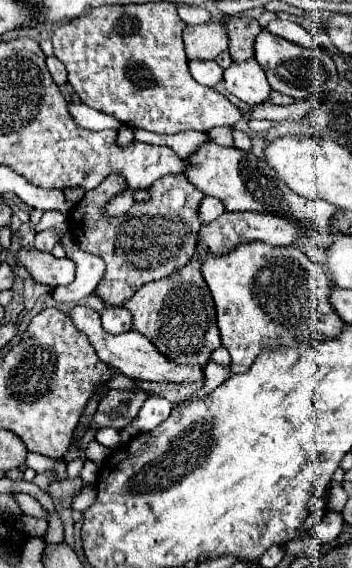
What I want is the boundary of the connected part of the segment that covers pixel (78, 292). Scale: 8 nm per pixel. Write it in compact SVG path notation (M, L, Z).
M69 232L65 234L63 244L65 244L67 258L71 258L77 264L77 274L69 286L56 286L51 296L57 302L77 302L77 300L89 296L95 290L93 286L99 284L99 280L103 276L103 260L99 260L95 254L77 250Z

